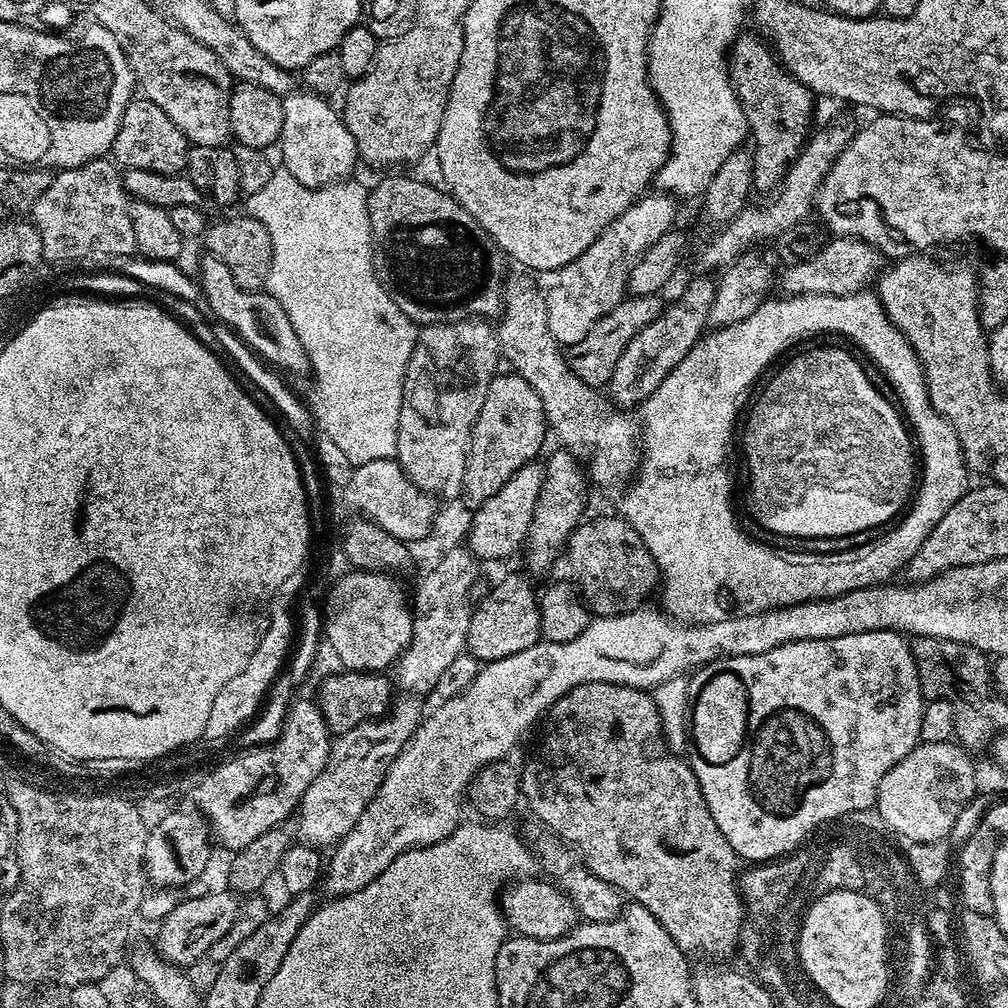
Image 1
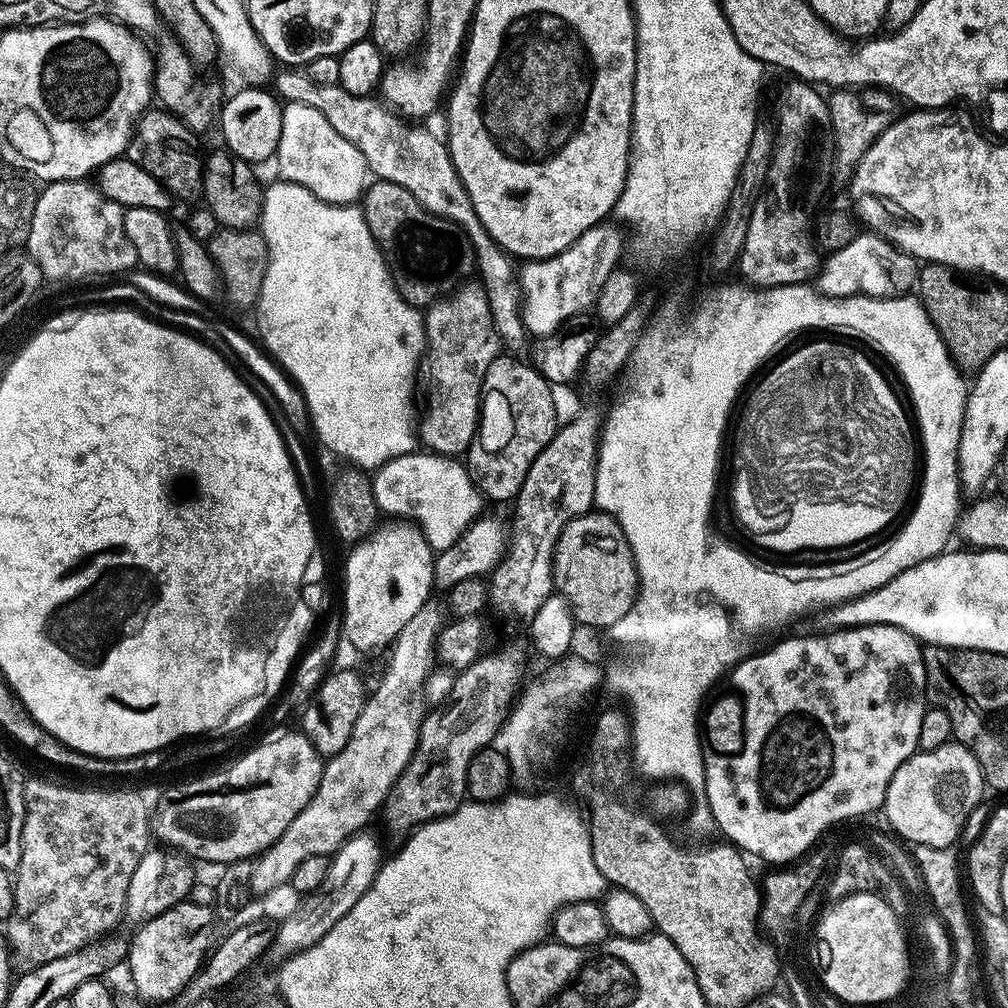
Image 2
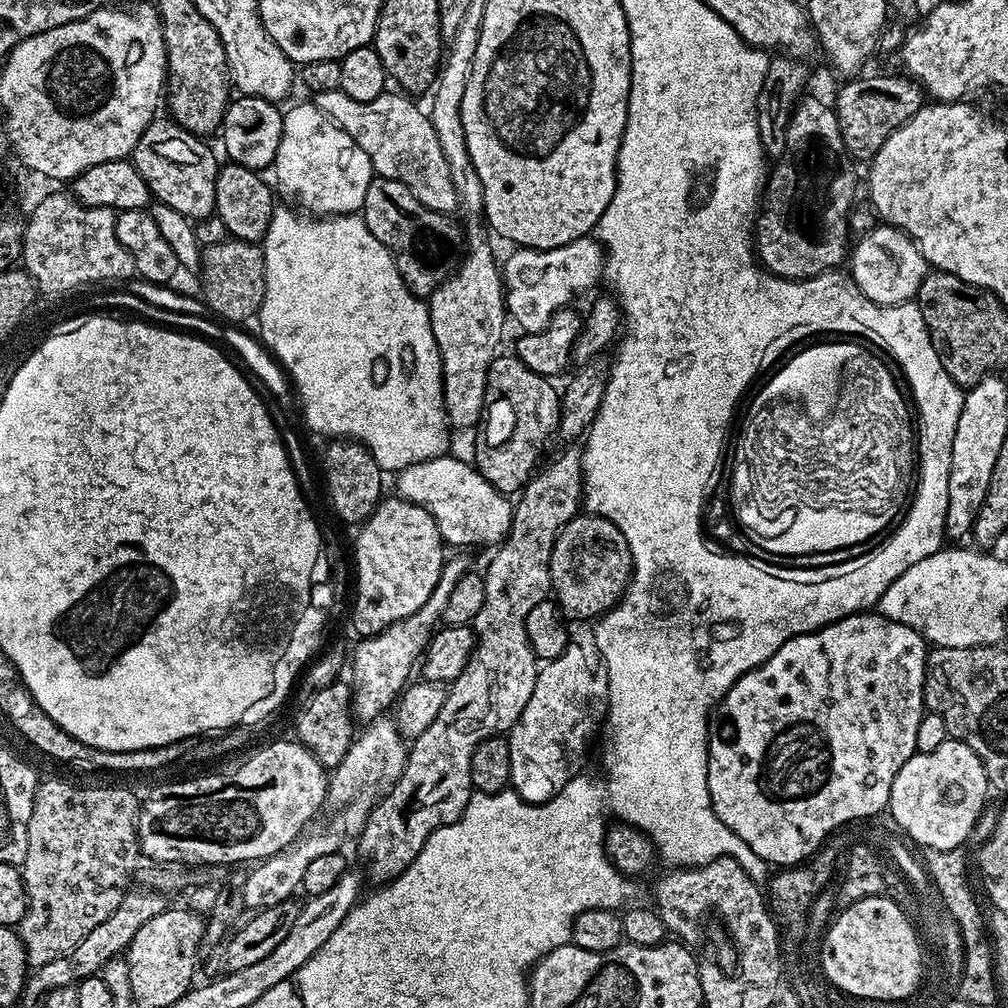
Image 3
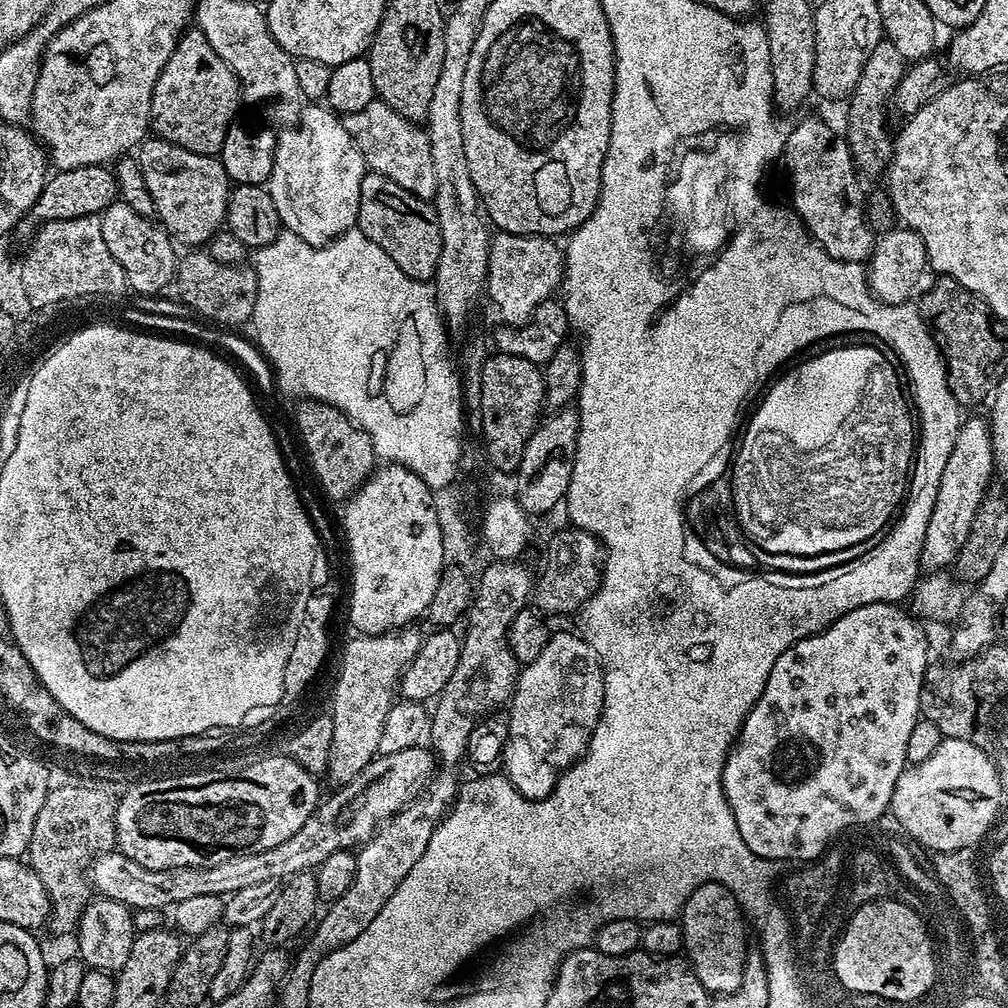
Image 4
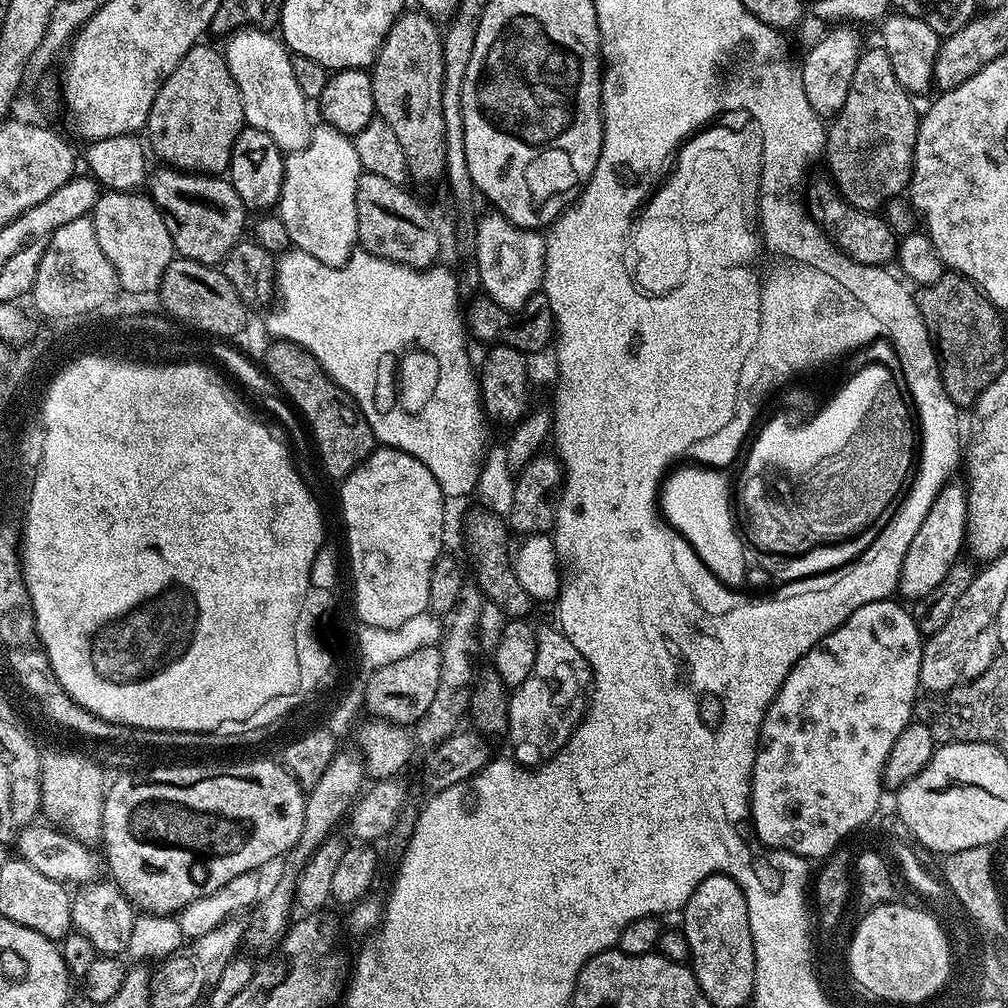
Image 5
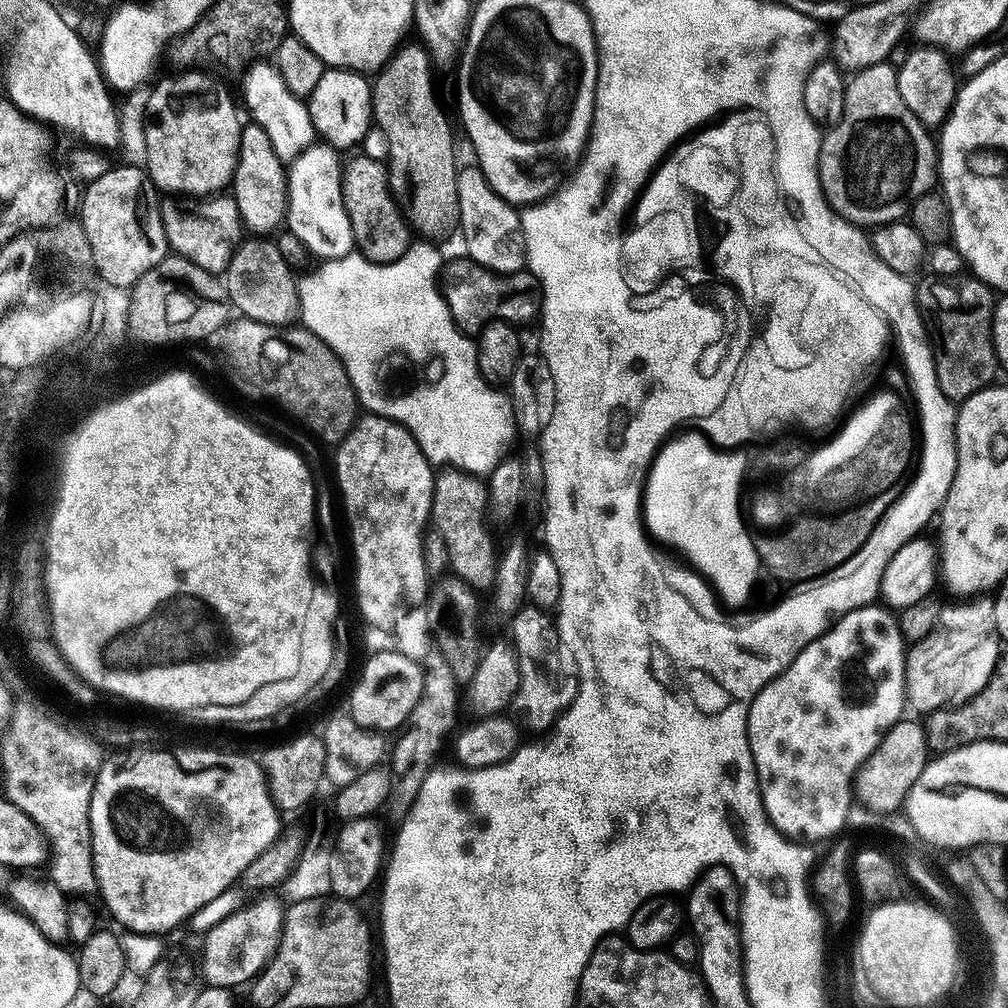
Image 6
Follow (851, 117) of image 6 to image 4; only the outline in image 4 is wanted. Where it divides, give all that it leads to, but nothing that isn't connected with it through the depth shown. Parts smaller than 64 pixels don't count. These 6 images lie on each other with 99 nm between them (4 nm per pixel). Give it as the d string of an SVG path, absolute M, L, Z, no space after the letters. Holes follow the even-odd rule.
M888 39L881 40L878 46L874 46L874 50L870 50L870 54L866 58L866 66L862 66L862 78L858 78L856 83L856 91L852 93L848 104L848 132L846 131L846 139L848 149L852 152L852 159L855 160L857 169L861 173L864 172L880 172L883 173L887 169L894 147L893 133L888 133L888 112L884 107L889 107L890 101L895 97L898 82L904 76L906 61L898 49L891 44Z

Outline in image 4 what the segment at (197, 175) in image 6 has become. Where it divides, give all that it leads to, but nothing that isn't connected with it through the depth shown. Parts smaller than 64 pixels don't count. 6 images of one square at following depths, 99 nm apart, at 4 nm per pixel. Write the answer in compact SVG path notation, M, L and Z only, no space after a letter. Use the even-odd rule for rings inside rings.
M189 27L154 86L151 131L174 146L194 150L194 154L216 156L226 142L228 128L237 119L240 106L241 87L231 66L210 46L200 27Z

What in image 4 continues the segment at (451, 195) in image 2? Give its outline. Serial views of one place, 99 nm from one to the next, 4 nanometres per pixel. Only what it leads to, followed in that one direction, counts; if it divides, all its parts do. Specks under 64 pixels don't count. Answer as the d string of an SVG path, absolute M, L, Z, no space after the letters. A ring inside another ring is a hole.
M379 98L372 100L366 110L343 117L344 129L350 134L354 146L362 154L365 165L371 171L398 182L402 190L410 190L418 198L435 201L438 178L434 175L434 157L430 155L427 131L417 121L408 120L402 114L390 110Z

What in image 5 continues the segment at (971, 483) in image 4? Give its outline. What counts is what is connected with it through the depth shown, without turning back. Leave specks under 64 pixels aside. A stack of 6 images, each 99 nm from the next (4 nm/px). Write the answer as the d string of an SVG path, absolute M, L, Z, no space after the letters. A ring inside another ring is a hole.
M949 482L942 486L936 501L926 510L926 518L922 518L922 526L918 526L918 534L914 534L914 542L910 542L910 550L906 550L906 558L902 558L900 571L899 595L909 596L909 601L922 599L938 582L942 582L950 574L950 566L961 559L960 554L966 544L968 526L968 490L963 483Z

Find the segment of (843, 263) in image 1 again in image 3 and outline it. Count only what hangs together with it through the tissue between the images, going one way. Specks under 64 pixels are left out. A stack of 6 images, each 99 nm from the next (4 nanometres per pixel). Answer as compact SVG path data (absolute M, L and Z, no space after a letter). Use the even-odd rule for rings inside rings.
M877 226L869 236L855 241L850 252L850 275L858 290L875 304L906 304L915 301L918 290L928 277L930 265L918 245L899 228Z

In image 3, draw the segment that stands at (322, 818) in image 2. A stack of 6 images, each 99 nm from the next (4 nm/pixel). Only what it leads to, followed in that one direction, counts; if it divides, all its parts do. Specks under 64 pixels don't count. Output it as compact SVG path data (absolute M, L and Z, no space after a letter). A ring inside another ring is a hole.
M379 718L369 723L363 729L365 732L361 736L359 733L353 739L339 766L331 769L327 803L330 808L332 804L336 813L333 814L328 829L325 832L305 831L294 843L283 848L278 854L259 861L253 867L256 869L245 878L244 884L239 885L244 903L249 909L274 908L284 900L293 899L297 895L295 892L301 891L302 874L306 874L306 866L310 866L314 858L322 858L322 854L340 852L342 848L340 843L343 842L344 835L359 837L366 818L372 813L373 806L382 795L382 789L396 783L408 758L406 741L396 729L395 719L386 719Z

